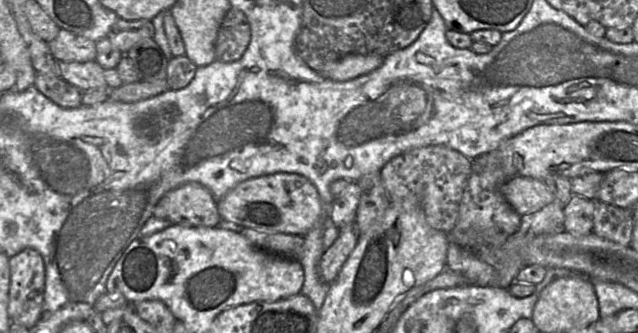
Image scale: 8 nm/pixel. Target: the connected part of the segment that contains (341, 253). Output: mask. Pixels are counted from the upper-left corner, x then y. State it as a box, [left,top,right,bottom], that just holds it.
[318,222,360,285]

